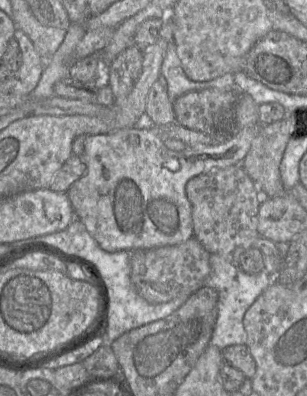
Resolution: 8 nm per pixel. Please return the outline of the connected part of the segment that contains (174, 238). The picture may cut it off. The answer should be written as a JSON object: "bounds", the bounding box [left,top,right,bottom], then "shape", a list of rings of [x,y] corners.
{"bounds":[67,120,261,253],"shape":[[[147,120],[111,133],[88,135],[83,155],[86,173],[67,192],[75,216],[98,245],[110,253],[181,244],[193,236],[192,208],[185,193],[187,182],[215,169],[240,165],[261,126],[258,123],[237,129],[216,144],[194,145],[182,151],[168,149],[160,139],[159,126],[152,126]]]}

